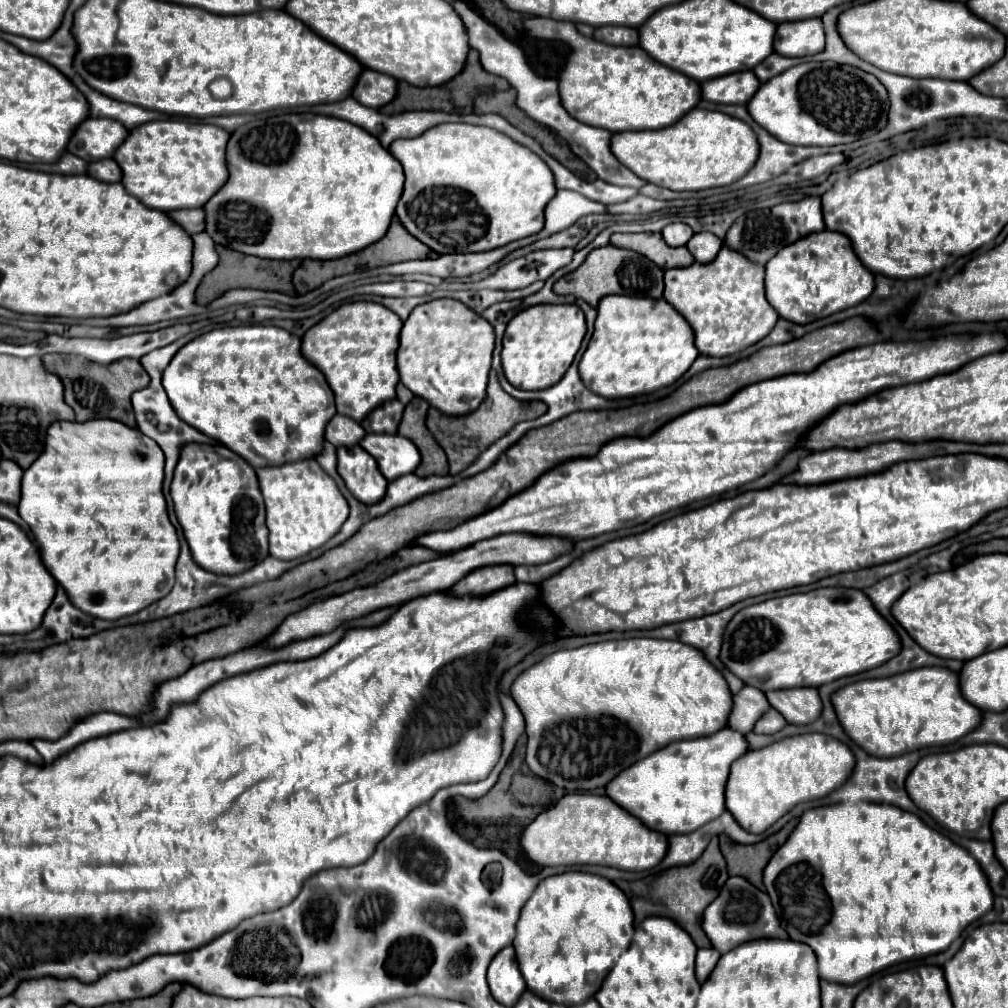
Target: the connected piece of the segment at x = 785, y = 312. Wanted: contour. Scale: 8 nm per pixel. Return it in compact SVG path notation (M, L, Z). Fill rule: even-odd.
M814 232L782 248L766 266L766 298L780 318L808 324L864 302L874 290L874 274L862 266L850 238L840 232Z

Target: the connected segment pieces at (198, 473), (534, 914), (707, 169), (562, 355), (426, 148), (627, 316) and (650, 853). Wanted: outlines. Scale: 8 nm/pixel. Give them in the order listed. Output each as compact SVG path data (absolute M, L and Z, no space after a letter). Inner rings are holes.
M184 444L172 480L174 512L194 560L214 574L240 574L268 556L264 500L254 468L222 444Z
M564 872L550 876L538 884L528 898L516 922L514 950L520 972L524 972L526 988L542 1000L574 1006L590 1000L602 986L602 980L612 970L618 956L630 946L634 936L634 914L628 898L610 880L588 872Z
M694 108L688 114L684 114L676 124L662 130L612 134L610 150L618 158L618 162L622 162L622 166L628 166L630 170L634 170L636 176L650 184L668 190L706 190L714 186L728 186L736 182L742 174L746 174L756 162L758 142L754 142L754 132L750 130L750 126L738 122L736 118L730 118L722 112Z
M538 304L520 310L506 328L502 366L508 382L520 390L544 390L570 368L586 334L584 312L576 304Z
M438 124L430 130L426 130L424 134L420 134L418 138L408 138L408 140L394 140L388 148L390 154L394 154L394 158L402 164L404 168L404 190L402 196L398 200L396 206L396 216L400 218L402 226L414 236L418 238L422 244L426 244L428 248L432 248L438 254L466 254L466 252L484 252L484 250L494 250L498 246L504 246L508 242L526 238L530 234L536 234L538 230L542 230L544 226L544 208L546 202L550 202L550 198L556 194L556 186L554 186L554 176L550 174L550 168L530 150L526 150L524 146L518 146L516 142L512 142L512 138L504 136L498 130L486 128L486 126L474 126L474 124Z
M606 296L598 304L594 334L580 360L580 374L590 390L606 398L648 394L676 382L698 358L694 330L664 298Z
M566 794L552 808L538 814L522 832L522 848L540 866L598 864L628 872L656 866L666 854L666 836L646 828L638 818L618 808L608 796Z

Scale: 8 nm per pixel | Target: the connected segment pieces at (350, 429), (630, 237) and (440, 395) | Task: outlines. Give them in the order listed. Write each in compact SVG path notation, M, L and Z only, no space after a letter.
M336 414L328 422L326 432L324 432L324 438L334 446L354 446L364 436L366 436L366 432L362 430L362 426L358 422L354 422L352 418L346 418L342 414Z
M612 234L610 244L618 248L630 248L646 258L650 258L660 268L684 268L694 262L694 256L686 246L672 248L666 246L662 234Z
M440 298L416 306L404 322L398 348L398 372L402 384L444 414L476 410L486 396L488 372L494 352L494 328L486 318L452 298Z

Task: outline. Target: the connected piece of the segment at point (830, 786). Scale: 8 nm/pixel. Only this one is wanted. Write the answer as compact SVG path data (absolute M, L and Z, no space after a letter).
M800 734L782 738L764 748L750 750L730 766L726 782L726 810L750 834L762 834L796 804L824 798L834 792L854 766L852 750L826 734Z

